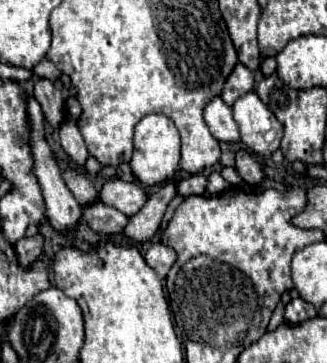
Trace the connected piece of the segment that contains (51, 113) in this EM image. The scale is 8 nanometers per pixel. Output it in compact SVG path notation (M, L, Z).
M39 78L39 80L35 82L33 96L35 96L35 100L41 104L45 118L47 118L51 124L59 126L65 116L63 116L63 96L61 96L61 92L55 88L55 84L53 84L51 80L47 80L47 78Z

